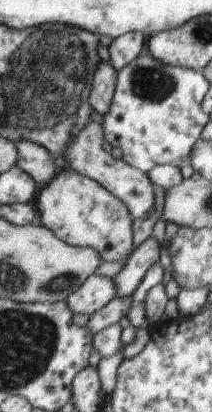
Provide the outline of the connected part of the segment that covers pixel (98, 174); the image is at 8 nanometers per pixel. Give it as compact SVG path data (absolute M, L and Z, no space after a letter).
M92 121L83 131L80 131L62 155L66 154L66 161L70 161L72 169L78 171L78 174L95 180L117 199L120 199L128 207L134 220L144 220L146 215L155 209L154 183L146 173L131 167L122 159L111 157L111 153L104 151L103 141L101 123Z

